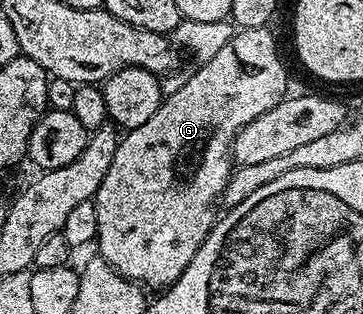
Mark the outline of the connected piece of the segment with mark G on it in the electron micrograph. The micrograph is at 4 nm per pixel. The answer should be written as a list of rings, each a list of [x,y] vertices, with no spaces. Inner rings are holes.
[[[265,26],[248,28],[247,30],[239,29],[224,45],[224,48],[216,53],[216,56],[201,63],[197,67],[199,70],[194,75],[191,73],[187,77],[182,88],[177,89],[172,95],[163,97],[160,108],[156,108],[156,116],[152,116],[147,122],[140,124],[140,128],[125,131],[121,135],[116,148],[116,156],[112,156],[112,168],[108,168],[108,176],[104,176],[104,180],[94,194],[92,201],[96,208],[96,224],[98,225],[97,253],[123,278],[129,278],[131,282],[137,282],[151,291],[153,291],[152,289],[154,292],[161,291],[163,288],[171,286],[182,275],[184,268],[188,268],[188,264],[192,264],[192,256],[196,256],[200,244],[204,244],[204,240],[209,236],[216,221],[214,205],[219,205],[232,173],[232,151],[235,136],[249,122],[256,120],[264,112],[268,112],[268,108],[275,106],[288,94],[288,90],[286,90],[286,66],[282,63],[282,54],[278,51],[278,42],[269,34],[270,32]]]

